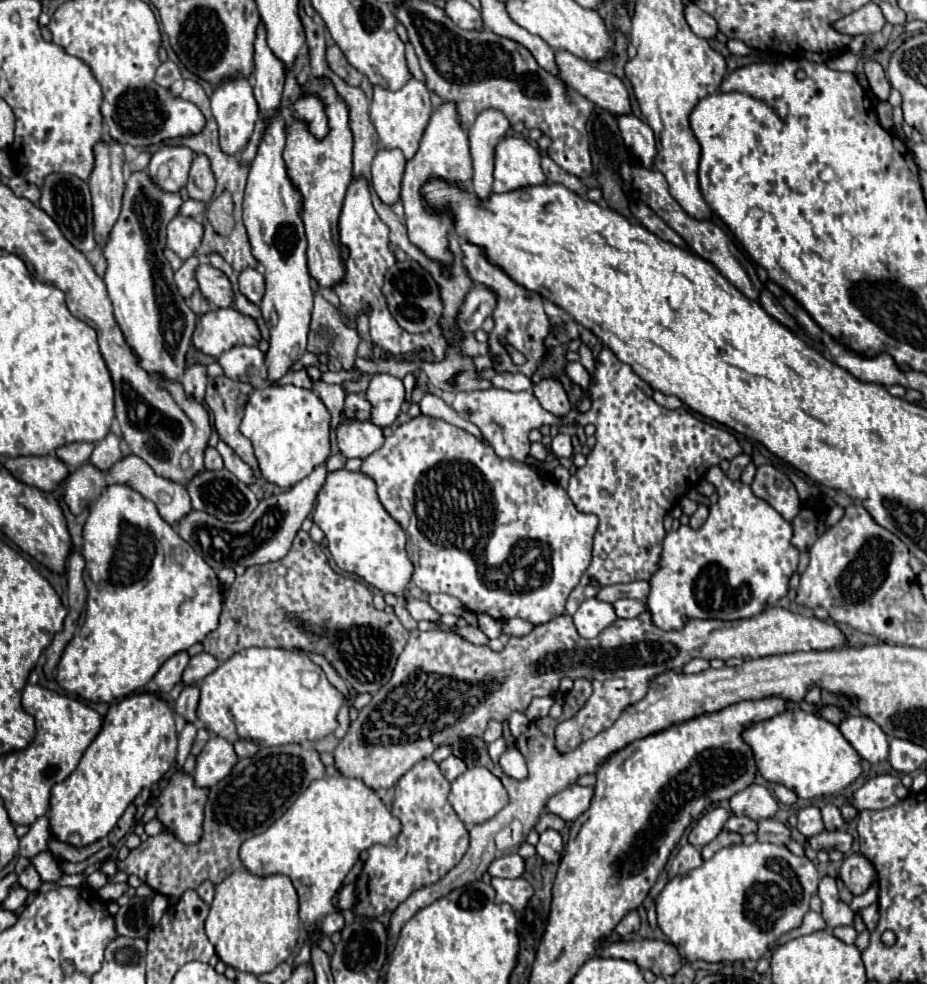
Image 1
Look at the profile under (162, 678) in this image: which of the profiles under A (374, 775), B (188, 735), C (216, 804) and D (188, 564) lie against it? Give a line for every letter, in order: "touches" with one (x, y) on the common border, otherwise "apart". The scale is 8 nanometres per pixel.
A: apart
B: apart
C: apart
D: touches (165, 661)

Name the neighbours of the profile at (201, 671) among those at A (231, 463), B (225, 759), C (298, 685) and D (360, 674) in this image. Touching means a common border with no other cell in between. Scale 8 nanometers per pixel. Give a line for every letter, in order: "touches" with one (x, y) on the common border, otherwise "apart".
A: apart
B: apart
C: touches (209, 673)
D: touches (212, 655)

